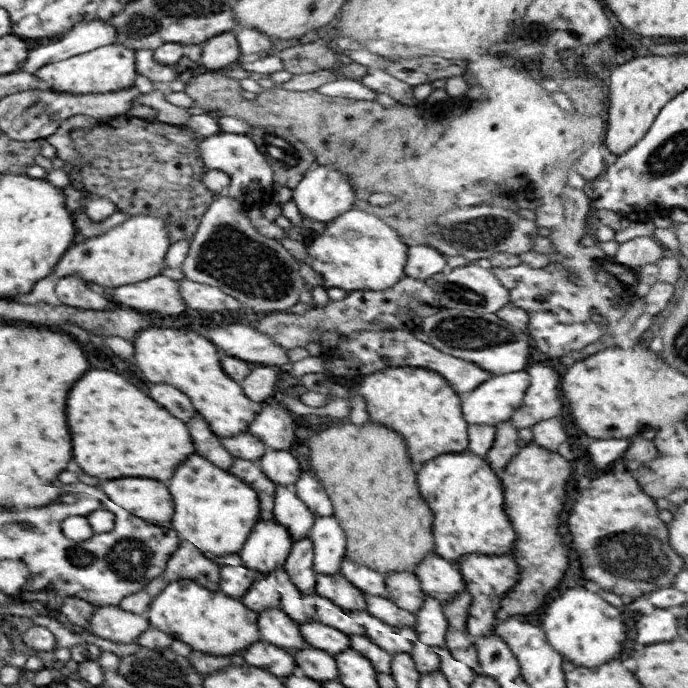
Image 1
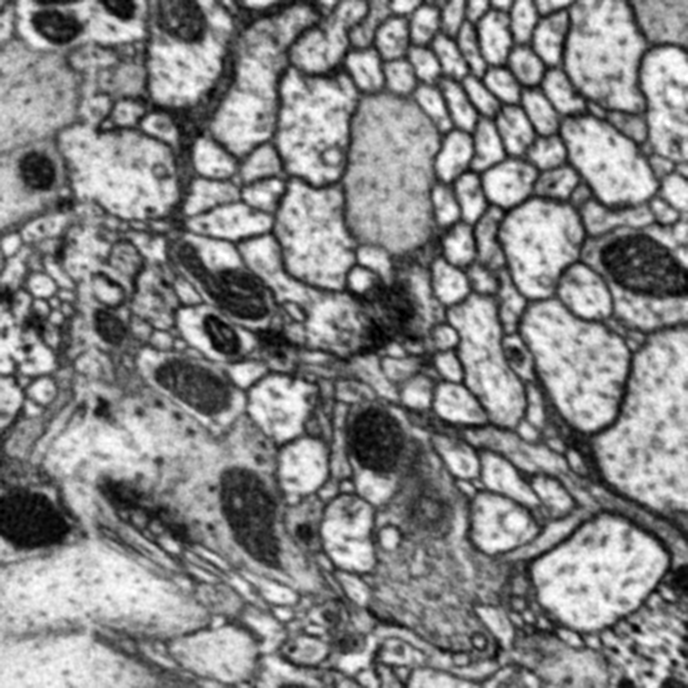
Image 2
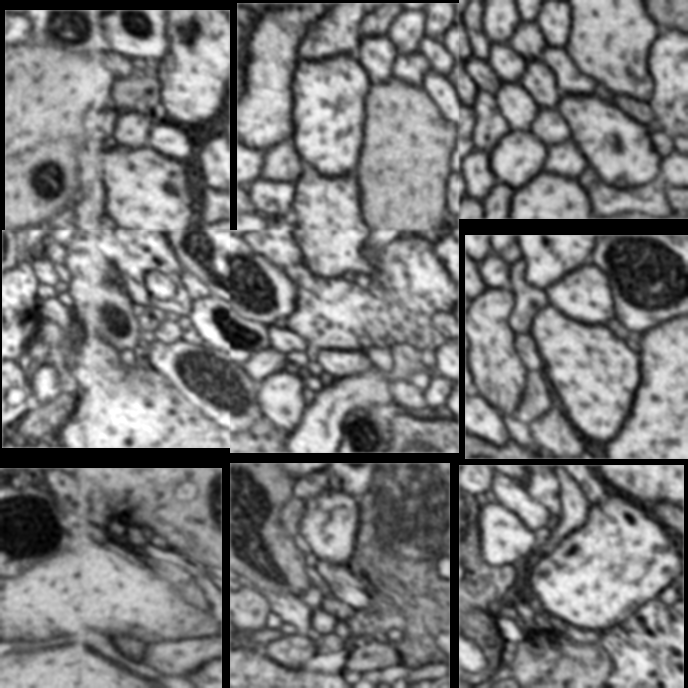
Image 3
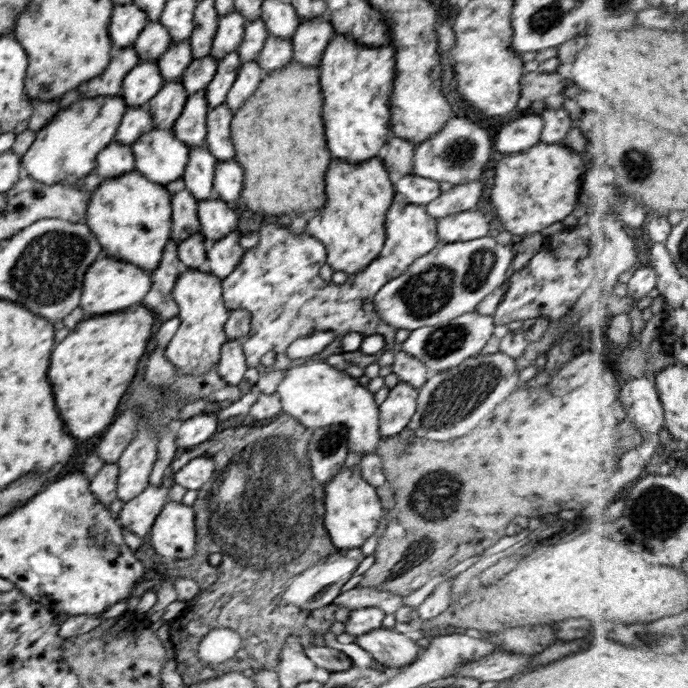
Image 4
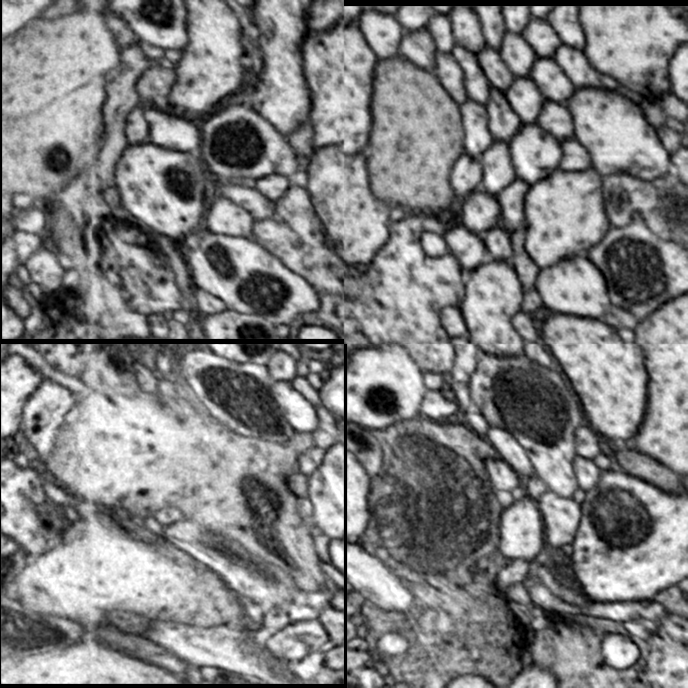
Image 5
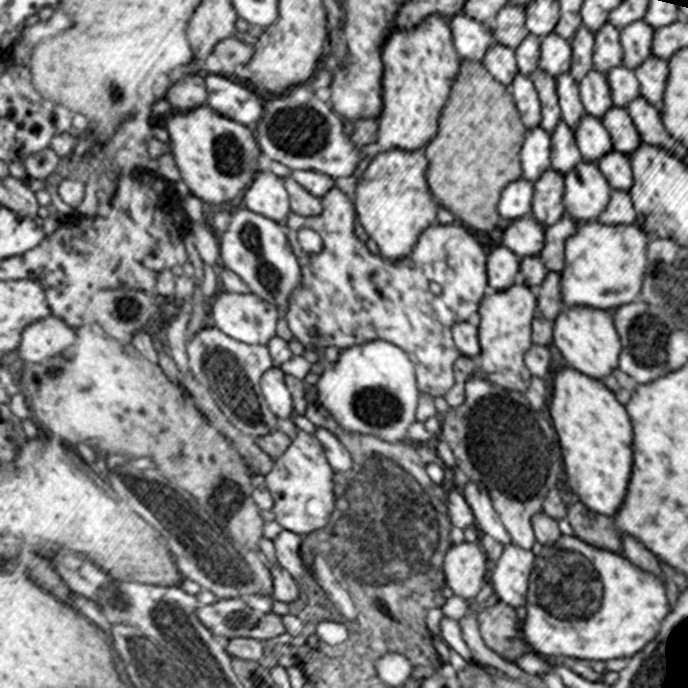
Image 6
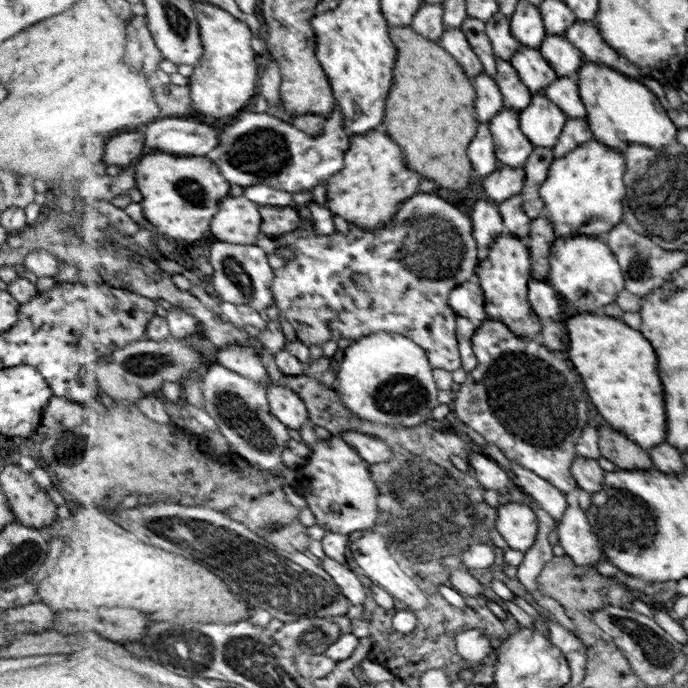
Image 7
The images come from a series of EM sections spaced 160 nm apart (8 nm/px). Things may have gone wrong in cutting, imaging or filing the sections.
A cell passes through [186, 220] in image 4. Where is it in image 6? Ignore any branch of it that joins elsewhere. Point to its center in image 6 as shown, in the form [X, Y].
[553, 256]

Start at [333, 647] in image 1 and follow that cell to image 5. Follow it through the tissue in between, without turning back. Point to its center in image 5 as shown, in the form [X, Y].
[519, 57]

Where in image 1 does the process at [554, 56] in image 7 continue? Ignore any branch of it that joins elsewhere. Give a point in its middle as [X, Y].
[273, 628]

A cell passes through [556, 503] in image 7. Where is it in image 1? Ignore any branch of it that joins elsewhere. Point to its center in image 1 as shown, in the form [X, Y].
[247, 345]

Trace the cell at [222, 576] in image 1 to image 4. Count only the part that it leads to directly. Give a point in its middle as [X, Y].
[114, 159]

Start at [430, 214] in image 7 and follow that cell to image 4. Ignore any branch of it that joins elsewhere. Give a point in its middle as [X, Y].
[277, 283]

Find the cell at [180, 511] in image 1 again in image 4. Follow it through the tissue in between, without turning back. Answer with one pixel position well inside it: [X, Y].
[130, 217]

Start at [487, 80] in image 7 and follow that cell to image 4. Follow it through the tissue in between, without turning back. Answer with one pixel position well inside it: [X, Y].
[217, 141]

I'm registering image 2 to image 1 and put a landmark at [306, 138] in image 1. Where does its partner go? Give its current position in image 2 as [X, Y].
[277, 538]

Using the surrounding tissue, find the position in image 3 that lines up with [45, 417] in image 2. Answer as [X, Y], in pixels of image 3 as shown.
[46, 406]

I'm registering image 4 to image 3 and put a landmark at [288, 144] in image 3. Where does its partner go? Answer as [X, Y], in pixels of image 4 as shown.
[406, 142]

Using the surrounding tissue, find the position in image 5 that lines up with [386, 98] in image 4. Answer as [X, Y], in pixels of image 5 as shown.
[303, 92]

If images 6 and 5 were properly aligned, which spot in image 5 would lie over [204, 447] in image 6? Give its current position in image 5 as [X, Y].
[235, 475]

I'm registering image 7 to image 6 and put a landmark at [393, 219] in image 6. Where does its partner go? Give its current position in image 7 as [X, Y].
[359, 211]

